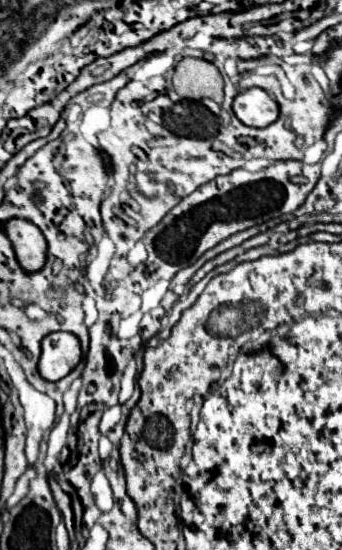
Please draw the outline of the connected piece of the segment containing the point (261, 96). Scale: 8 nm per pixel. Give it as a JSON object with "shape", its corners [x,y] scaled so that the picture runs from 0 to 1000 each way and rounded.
{"shape":[[[740,158],[687,176],[681,205],[722,231],[781,231],[816,213],[816,195],[769,162]]]}

